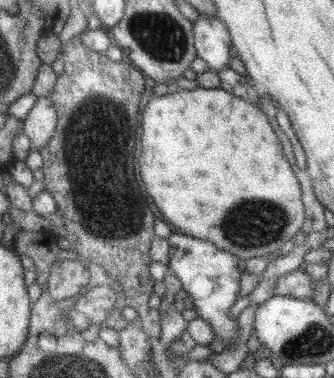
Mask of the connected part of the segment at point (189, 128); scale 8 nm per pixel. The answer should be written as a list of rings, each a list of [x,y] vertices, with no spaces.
[[[201,86],[191,90],[181,90],[177,92],[167,92],[169,95],[155,96],[147,102],[141,113],[141,155],[139,155],[139,175],[145,185],[147,195],[153,199],[155,207],[159,209],[161,217],[167,221],[172,230],[187,235],[191,238],[203,239],[218,249],[228,251],[239,260],[248,260],[249,258],[267,256],[272,251],[279,251],[285,242],[290,241],[298,231],[301,231],[304,220],[304,209],[301,203],[301,190],[297,178],[291,172],[289,163],[281,152],[281,144],[277,140],[277,135],[273,132],[267,116],[264,112],[248,101],[243,101],[223,89],[207,89]]]

